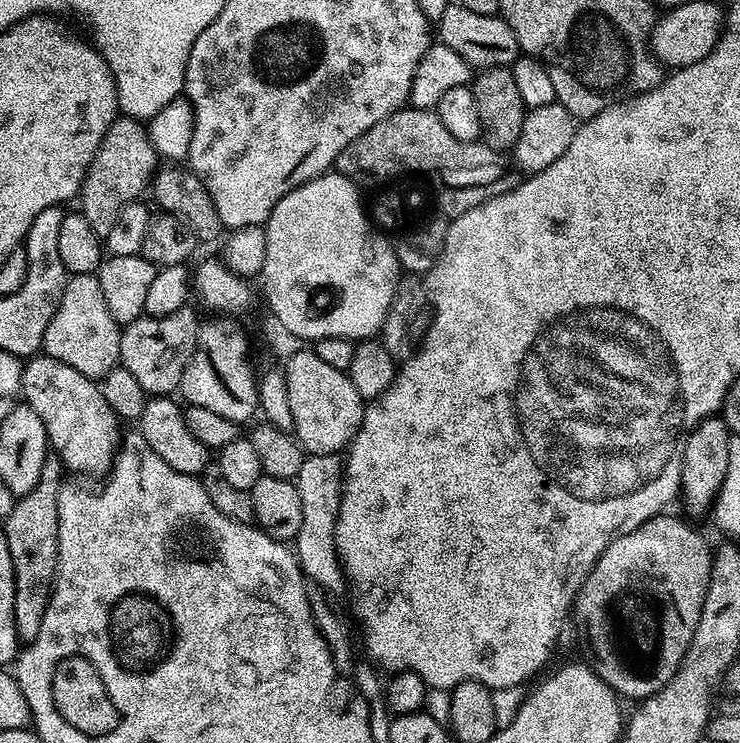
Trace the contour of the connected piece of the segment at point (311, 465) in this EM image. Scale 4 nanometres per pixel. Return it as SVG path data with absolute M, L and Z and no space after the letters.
M337 454L305 455L295 482L302 497L302 526L294 541L294 551L300 561L300 570L311 583L328 592L345 591L346 577L336 552L336 519L340 509L340 496L344 493L345 461Z

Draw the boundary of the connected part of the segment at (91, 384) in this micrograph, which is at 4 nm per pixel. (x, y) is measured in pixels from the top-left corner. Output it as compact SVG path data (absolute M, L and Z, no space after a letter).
M37 354L24 364L24 373L20 379L20 387L23 399L26 401L28 407L34 410L34 414L38 414L38 418L42 418L42 426L46 426L46 434L48 435L48 443L51 451L60 457L61 462L64 463L65 469L69 473L81 472L84 476L101 475L100 477L103 477L111 469L112 461L116 459L116 453L122 443L122 421L120 417L114 414L114 410L110 410L110 402L106 402L106 398L102 398L100 385L97 381L86 378L86 374L78 374L78 370L74 370L74 366L66 366L66 362L58 362L58 358L50 358L43 354Z

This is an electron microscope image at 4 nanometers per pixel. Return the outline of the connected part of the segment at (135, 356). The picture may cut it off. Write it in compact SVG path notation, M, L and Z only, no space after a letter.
M192 306L174 310L162 318L139 316L134 322L123 325L120 334L120 364L134 378L138 378L142 390L153 396L172 396L179 389L184 368L196 349L196 339L200 336L201 317L196 317Z

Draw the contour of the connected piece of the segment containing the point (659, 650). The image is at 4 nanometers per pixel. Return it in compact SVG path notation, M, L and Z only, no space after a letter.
M668 515L652 516L642 522L642 526L630 530L630 534L612 540L582 582L570 613L584 635L588 667L593 668L617 696L629 696L632 702L645 700L674 678L694 638L702 602L706 602L706 590L710 586L713 545L708 545L707 538L694 525Z

